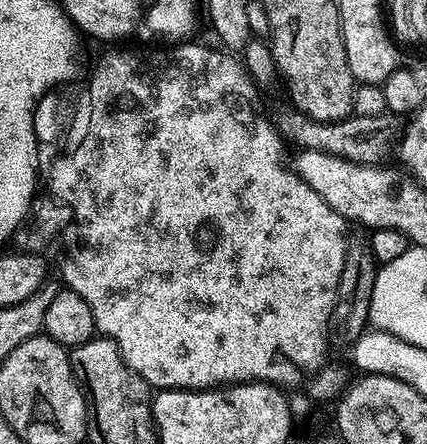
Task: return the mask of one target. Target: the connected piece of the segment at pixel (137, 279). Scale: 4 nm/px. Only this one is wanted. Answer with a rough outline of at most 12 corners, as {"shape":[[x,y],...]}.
{"shape":[[113,48],[49,170],[158,391],[327,362],[347,223],[220,49]]}

